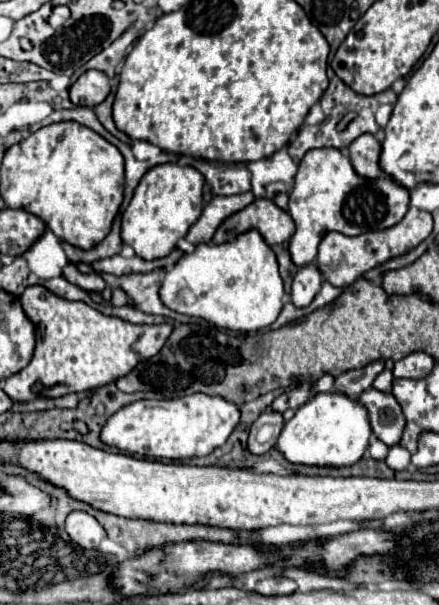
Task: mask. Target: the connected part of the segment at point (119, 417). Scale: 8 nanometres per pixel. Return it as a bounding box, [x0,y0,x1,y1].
[101,393,241,459]

